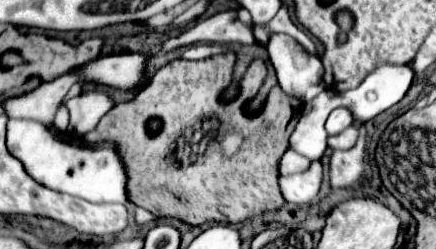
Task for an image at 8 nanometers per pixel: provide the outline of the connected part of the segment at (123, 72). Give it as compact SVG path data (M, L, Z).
M113 54L113 56L99 56L87 64L81 66L81 76L87 78L87 82L99 82L105 86L113 86L119 90L141 90L147 84L147 78L143 74L145 70L145 54Z

